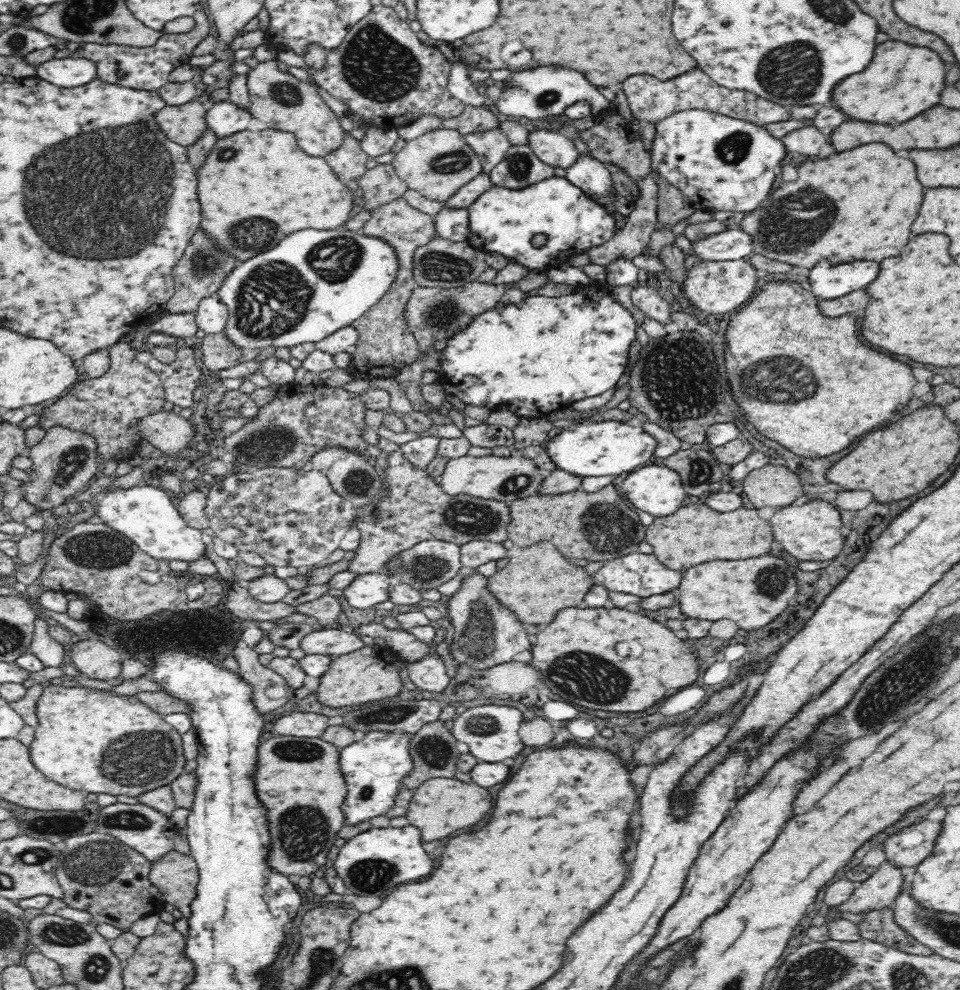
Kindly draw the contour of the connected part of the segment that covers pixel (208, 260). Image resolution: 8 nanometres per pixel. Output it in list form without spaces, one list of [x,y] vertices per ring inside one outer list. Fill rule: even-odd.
[[[198,229],[197,233],[190,238],[188,246],[185,248],[182,258],[178,264],[172,269],[174,277],[174,294],[172,298],[165,304],[164,308],[169,312],[195,312],[199,302],[210,296],[215,296],[218,288],[222,286],[224,278],[230,274],[231,270],[236,267],[236,258],[226,256],[224,251],[216,249],[216,244],[212,244],[202,229]]]

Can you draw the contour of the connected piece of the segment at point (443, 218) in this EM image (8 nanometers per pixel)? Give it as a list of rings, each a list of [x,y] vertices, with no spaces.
[[[443,209],[434,216],[437,236],[452,242],[467,242],[470,236],[468,209]]]

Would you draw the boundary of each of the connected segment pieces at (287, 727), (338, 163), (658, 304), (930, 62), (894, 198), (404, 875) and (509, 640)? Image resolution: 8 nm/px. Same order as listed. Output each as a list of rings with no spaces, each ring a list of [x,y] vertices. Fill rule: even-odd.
[[[293,711],[271,719],[269,725],[276,735],[318,738],[330,726],[328,718],[319,713]]]
[[[345,134],[343,145],[325,156],[326,162],[343,182],[357,181],[367,171],[366,162],[370,159],[360,148],[360,141]]]
[[[654,286],[633,287],[630,296],[633,304],[644,312],[646,318],[651,318],[672,328],[670,306],[664,298],[660,297]]]
[[[888,40],[878,44],[874,58],[864,72],[850,76],[836,86],[832,98],[834,104],[854,120],[876,124],[906,122],[938,104],[940,92],[944,90],[944,74],[944,62],[934,50]]]
[[[866,144],[860,148],[854,148],[850,152],[842,152],[842,154],[834,154],[828,160],[816,160],[816,162],[804,162],[802,166],[798,166],[798,180],[794,182],[786,182],[782,188],[778,188],[772,192],[772,195],[762,202],[761,206],[744,214],[740,222],[740,229],[746,231],[750,235],[752,241],[752,252],[758,253],[766,258],[784,262],[793,267],[794,271],[808,272],[811,268],[818,265],[820,261],[830,260],[832,264],[842,264],[842,262],[852,262],[852,260],[884,260],[888,256],[898,256],[902,252],[902,248],[908,244],[910,240],[910,226],[914,222],[914,218],[918,216],[922,198],[924,198],[924,188],[920,186],[918,178],[916,178],[916,168],[908,158],[898,158],[886,144]]]
[[[371,828],[345,841],[339,848],[333,867],[342,878],[348,894],[364,897],[386,897],[398,884],[416,882],[432,874],[432,860],[422,848],[420,830],[403,828]]]
[[[472,573],[464,578],[458,593],[448,597],[445,612],[452,618],[454,633],[449,644],[448,655],[451,655],[460,666],[469,670],[490,670],[498,664],[514,660],[518,653],[530,651],[532,645],[524,624],[520,623],[514,613],[500,605],[494,595],[486,589],[486,577],[481,573]]]

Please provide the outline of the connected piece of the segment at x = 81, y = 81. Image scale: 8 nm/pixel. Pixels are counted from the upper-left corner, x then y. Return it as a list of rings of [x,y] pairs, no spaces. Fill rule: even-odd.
[[[74,56],[54,57],[34,69],[40,79],[62,88],[82,86],[96,79],[96,65],[88,59]]]

